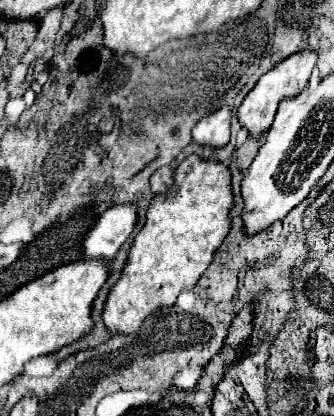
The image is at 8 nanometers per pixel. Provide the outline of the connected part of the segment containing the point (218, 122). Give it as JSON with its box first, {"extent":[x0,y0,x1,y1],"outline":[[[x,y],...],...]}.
{"extent":[192,106,232,146],"outline":[[[228,106],[200,118],[192,128],[192,138],[204,146],[226,146],[230,140],[230,116],[232,110]]]}

